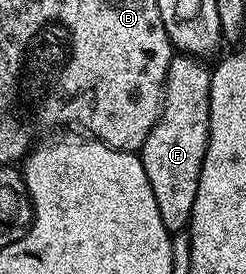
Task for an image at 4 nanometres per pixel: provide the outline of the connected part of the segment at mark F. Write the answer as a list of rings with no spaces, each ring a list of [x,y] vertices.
[[[173,54],[164,82],[160,120],[150,129],[150,137],[146,137],[138,152],[150,189],[154,189],[154,201],[158,201],[162,225],[166,225],[169,233],[183,232],[191,224],[194,197],[198,197],[198,177],[202,173],[210,129],[212,73],[209,64],[204,63],[207,62],[203,58],[194,55]]]

